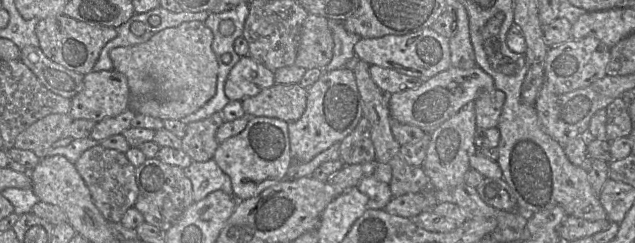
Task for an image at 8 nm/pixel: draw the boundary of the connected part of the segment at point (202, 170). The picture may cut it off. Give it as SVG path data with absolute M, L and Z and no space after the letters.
M213 158L205 162L192 160L190 165L183 169L183 173L191 181L194 202L217 190L233 195L230 177L220 169Z

